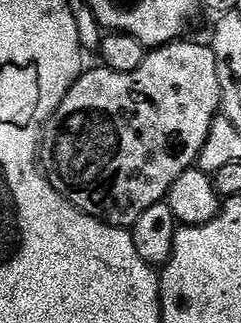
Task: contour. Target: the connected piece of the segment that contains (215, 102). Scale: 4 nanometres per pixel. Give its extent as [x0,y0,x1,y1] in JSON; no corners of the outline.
[40,40,222,227]

